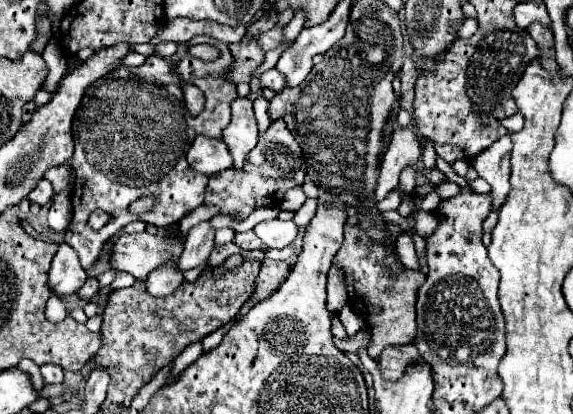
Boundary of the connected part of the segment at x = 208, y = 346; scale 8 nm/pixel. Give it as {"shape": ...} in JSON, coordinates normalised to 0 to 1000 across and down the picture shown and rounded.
{"shape":[[[379,795],[375,804],[361,809],[361,814],[351,824],[351,833],[354,833],[354,848],[368,848],[368,843],[375,843],[375,838],[386,829],[386,814],[389,814],[389,804],[393,804],[393,795]]]}

